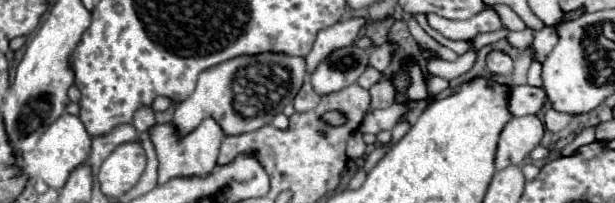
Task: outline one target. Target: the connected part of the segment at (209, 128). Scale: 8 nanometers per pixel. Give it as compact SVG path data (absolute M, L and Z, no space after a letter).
M206 118L184 140L178 140L176 130L174 130L172 124L154 126L150 130L150 138L152 138L154 146L156 146L156 154L158 154L158 160L160 160L158 184L162 184L162 182L168 182L170 178L192 178L192 176L204 178L206 174L210 174L210 170L214 170L214 166L216 166L216 156L218 156L224 132L220 130L220 126L212 118Z

